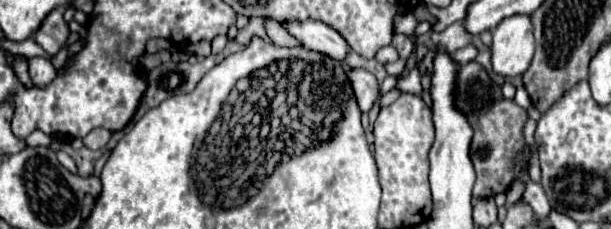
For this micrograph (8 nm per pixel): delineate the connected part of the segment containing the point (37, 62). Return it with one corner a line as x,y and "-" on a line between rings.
32,58
28,62
28,72
30,72
30,78
32,78
34,86
38,86
38,88
48,86
58,74
48,58

